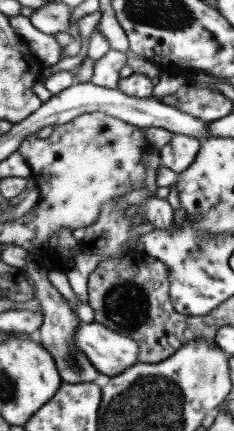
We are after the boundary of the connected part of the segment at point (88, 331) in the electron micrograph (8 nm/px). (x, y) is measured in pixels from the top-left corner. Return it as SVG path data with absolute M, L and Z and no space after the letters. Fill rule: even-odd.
M99 322L80 323L73 334L76 349L99 373L116 376L138 363L138 343Z

